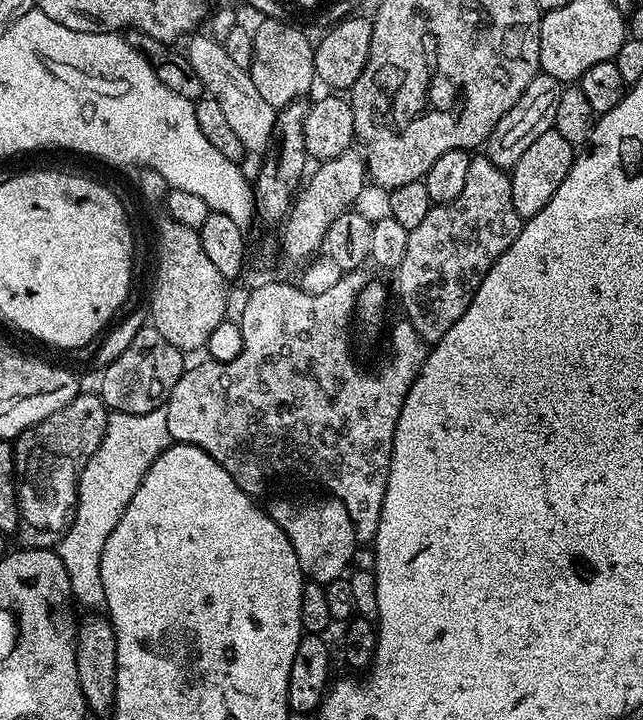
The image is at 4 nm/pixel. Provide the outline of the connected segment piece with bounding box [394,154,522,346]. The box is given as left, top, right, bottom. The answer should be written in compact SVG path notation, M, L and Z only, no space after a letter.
M487 154L473 155L470 170L466 170L466 183L458 193L458 198L454 198L454 202L433 204L426 219L419 226L414 226L414 230L408 234L406 254L394 270L394 296L395 299L396 296L400 299L400 308L404 311L401 312L403 319L414 326L425 344L437 344L446 334L446 330L450 330L450 326L454 326L454 322L458 322L458 318L466 314L478 286L482 286L482 278L486 278L497 258L511 246L514 238L518 238L521 227L518 210L514 210L511 175L505 169L494 166Z

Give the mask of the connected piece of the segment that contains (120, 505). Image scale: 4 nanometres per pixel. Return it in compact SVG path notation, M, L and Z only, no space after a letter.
M166 407L150 410L150 414L126 414L125 412L109 411L106 434L94 450L94 454L86 462L86 466L78 473L76 482L76 513L72 516L72 523L68 525L66 534L58 545L62 558L62 566L66 566L66 574L70 578L73 590L93 588L99 590L102 586L102 550L106 546L106 538L118 526L130 498L138 490L142 478L150 470L152 463L158 459L173 443L170 430L166 426Z

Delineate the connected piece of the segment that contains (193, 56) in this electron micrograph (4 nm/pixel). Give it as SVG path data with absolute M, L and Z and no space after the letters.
M193 35L187 41L188 48L186 47L190 66L194 66L194 74L202 78L205 93L216 100L218 106L222 106L222 111L230 121L230 126L234 126L234 134L238 134L238 142L242 142L245 153L267 153L276 123L277 109L262 99L262 94L258 94L258 89L254 87L251 71L233 63L219 39L211 40L208 36L200 35Z

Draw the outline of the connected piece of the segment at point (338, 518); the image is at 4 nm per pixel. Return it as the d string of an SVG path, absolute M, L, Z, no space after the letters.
M335 498L320 500L317 504L295 504L292 500L276 500L270 507L272 521L290 538L294 554L298 554L298 566L305 577L316 584L325 585L339 580L349 571L348 563L356 552L356 531L346 514L346 506Z

